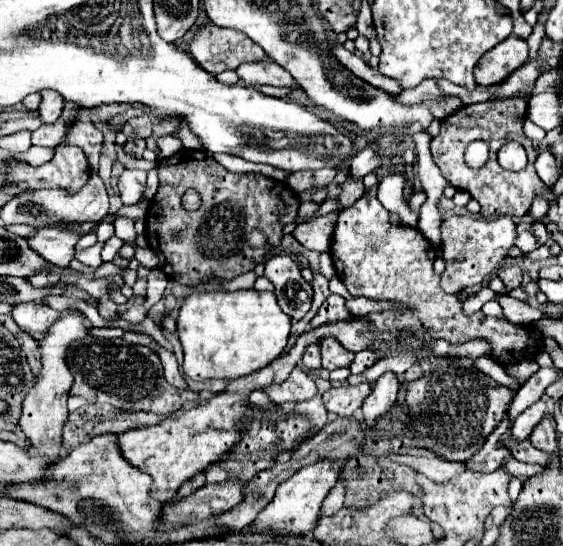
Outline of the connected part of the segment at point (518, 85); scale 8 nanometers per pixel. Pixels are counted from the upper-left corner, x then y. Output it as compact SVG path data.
M534 57L532 61L524 63L520 69L516 69L504 83L496 83L496 87L488 87L490 101L512 97L512 95L530 95L534 89L534 83L540 75L540 57Z

